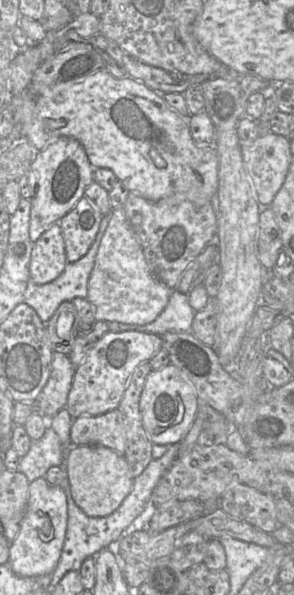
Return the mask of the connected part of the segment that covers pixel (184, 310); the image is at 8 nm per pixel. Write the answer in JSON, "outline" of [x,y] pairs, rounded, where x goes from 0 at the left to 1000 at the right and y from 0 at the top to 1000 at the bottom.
{"outline":[[[588,487],[561,519],[514,543],[442,546],[405,541],[364,541],[378,558],[459,555],[476,558],[554,563],[561,558],[650,558],[650,545],[667,523],[646,514],[639,494]]]}

